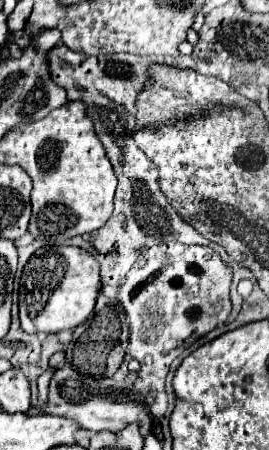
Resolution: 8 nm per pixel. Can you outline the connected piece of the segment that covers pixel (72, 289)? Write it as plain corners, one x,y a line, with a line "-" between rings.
44,246
34,252
22,272
20,280
20,324
30,334
58,334
62,330
74,330
94,316
96,298
100,294
100,264
92,254
76,246

